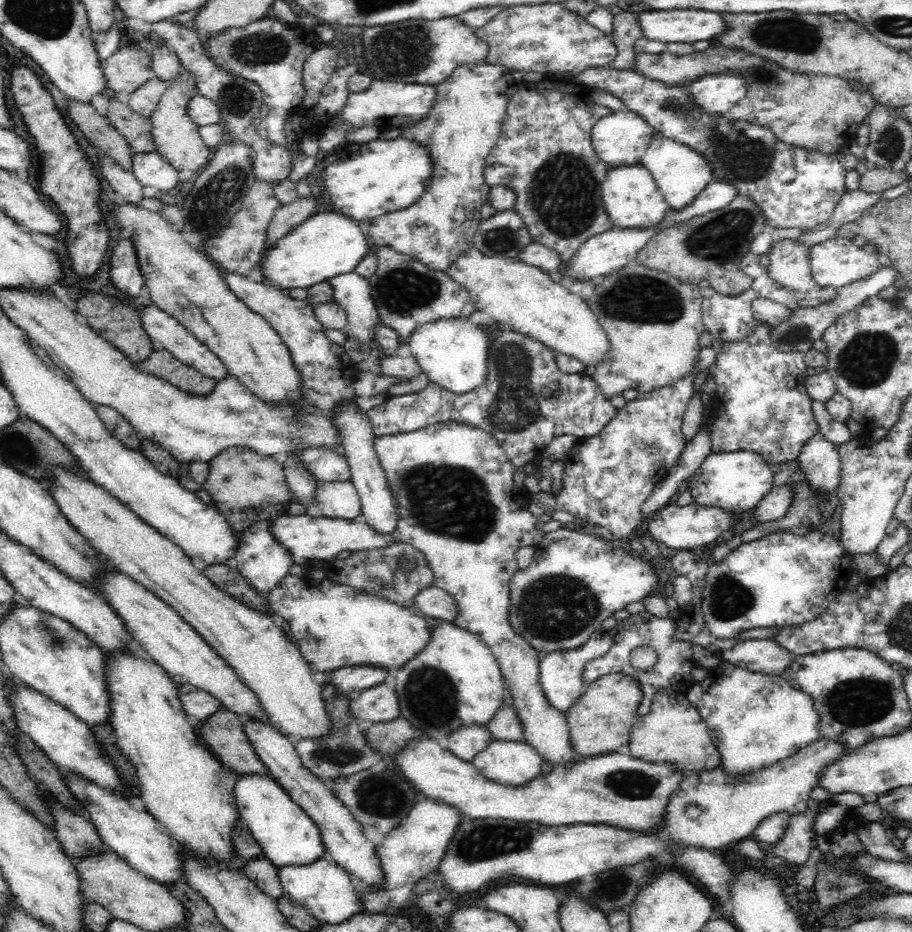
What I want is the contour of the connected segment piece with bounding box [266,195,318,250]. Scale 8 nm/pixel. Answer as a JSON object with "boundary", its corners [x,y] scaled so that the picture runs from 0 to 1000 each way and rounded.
{"boundary":[[[341,209],[336,212],[326,211],[318,219],[307,220],[300,229],[296,242],[294,242],[292,268],[323,242],[336,238],[340,232],[344,232],[346,227],[349,227],[349,215]]]}

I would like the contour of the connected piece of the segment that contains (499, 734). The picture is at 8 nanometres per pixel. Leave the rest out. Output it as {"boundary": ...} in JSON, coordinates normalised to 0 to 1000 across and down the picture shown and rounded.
{"boundary":[[[554,739],[548,758],[533,778],[539,786],[539,793],[572,794],[575,792],[575,776],[570,771],[570,765],[564,759],[561,741]]]}

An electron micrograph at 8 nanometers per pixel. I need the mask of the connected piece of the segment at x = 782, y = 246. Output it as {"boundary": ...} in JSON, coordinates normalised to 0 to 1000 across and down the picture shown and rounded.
{"boundary":[[[855,255],[851,260],[846,260],[846,264],[842,267],[843,285],[842,294],[857,309],[866,312],[873,319],[875,329],[887,329],[888,327],[899,326],[901,323],[913,321],[917,308],[910,306],[899,306],[890,296],[890,286],[888,286],[888,268],[890,263],[879,261],[873,255]]]}

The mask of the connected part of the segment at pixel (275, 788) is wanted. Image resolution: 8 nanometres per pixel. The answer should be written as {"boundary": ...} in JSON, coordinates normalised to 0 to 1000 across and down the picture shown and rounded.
{"boundary":[[[262,832],[257,851],[266,883],[260,885],[255,901],[265,924],[279,925],[292,921],[306,930],[333,929],[359,918],[352,891],[298,834]]]}

